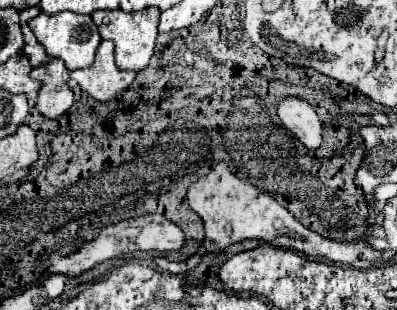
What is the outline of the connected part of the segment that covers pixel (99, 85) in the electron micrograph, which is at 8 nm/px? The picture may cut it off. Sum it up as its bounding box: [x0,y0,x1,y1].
[70,40,136,102]

